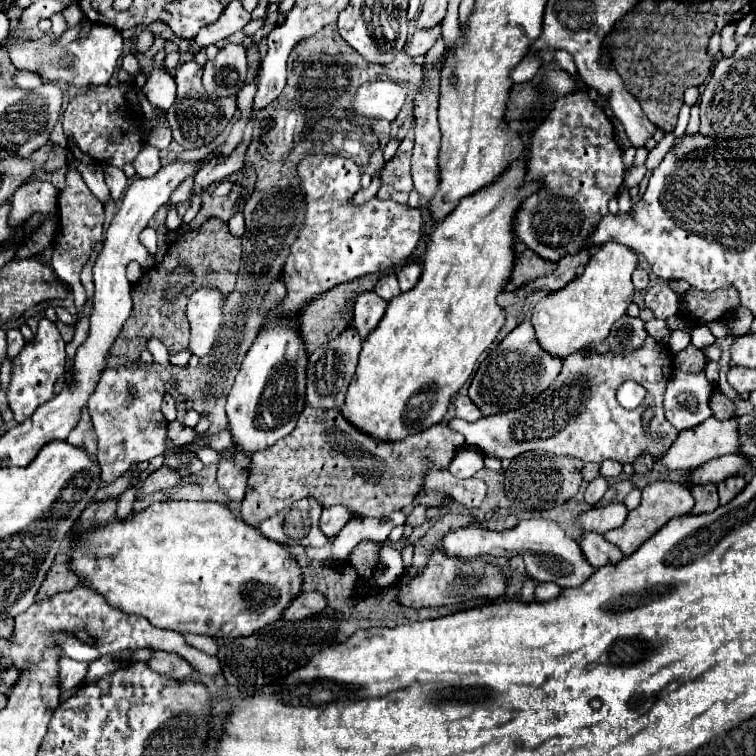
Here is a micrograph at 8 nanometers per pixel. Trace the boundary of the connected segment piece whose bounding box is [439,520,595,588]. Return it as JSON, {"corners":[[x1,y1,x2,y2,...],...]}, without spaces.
{"corners":[[521,520,517,528,505,530,505,532,491,532,481,528,479,524,473,524,469,528,449,532,441,544,439,550,443,550,447,556,457,556,457,558,475,558,475,556,493,556,493,558,515,558,521,556,527,564,527,572,539,580,539,582,555,582,561,588,567,586,579,586,583,584,595,568,585,560,583,550,579,544,565,534,565,530,551,522,551,520]]}

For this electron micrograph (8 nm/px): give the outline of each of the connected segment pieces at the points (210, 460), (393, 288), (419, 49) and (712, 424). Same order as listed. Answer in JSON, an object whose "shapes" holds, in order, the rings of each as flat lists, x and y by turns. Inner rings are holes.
{"shapes":[[[202,448,195,451,195,454,205,465,218,464,222,458,217,451]],[[389,274,389,276,379,278,379,282,375,284,375,294,381,296,383,300,391,300,391,298,399,296,401,290,399,290,399,284,397,284,397,276]],[[441,24,431,28,431,32,415,32,407,44,407,54,409,56,419,56,423,52,427,52,427,48,431,48,431,40,435,40,435,36,441,32]],[[737,416,729,420,705,420,691,432,681,432,675,444,663,456,663,464,671,470,689,470,705,464,707,460,735,454,739,450]]]}

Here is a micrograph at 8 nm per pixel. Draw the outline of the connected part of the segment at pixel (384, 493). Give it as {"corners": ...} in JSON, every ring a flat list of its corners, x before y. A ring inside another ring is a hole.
{"corners":[[307,406,289,436,277,440,271,448,255,452,247,496,239,514,257,528,267,516,289,508,295,500,315,498,323,508,343,504,359,516,387,516,411,504,423,488,423,476,431,468,445,470,463,446,463,434,451,430,447,422,435,424,419,436,383,444,355,430,337,410]]}

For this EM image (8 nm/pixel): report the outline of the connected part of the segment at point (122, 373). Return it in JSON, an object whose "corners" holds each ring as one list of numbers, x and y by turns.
{"corners":[[129,362,103,370,95,392,89,398,89,414,99,438,103,482,121,478,133,462,149,462,151,458,165,454,167,420,161,412,165,392,165,382,155,366]]}

